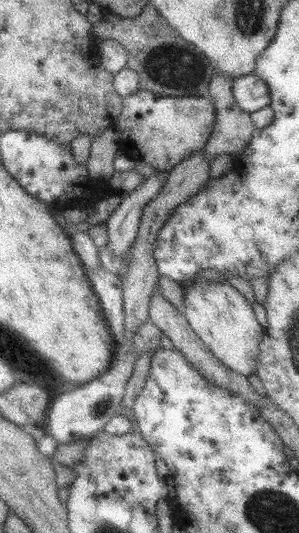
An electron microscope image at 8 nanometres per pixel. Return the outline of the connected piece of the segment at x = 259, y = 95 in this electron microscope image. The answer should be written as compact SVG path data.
M249 74L235 77L232 81L232 96L239 109L248 114L269 105L269 88L263 80Z

